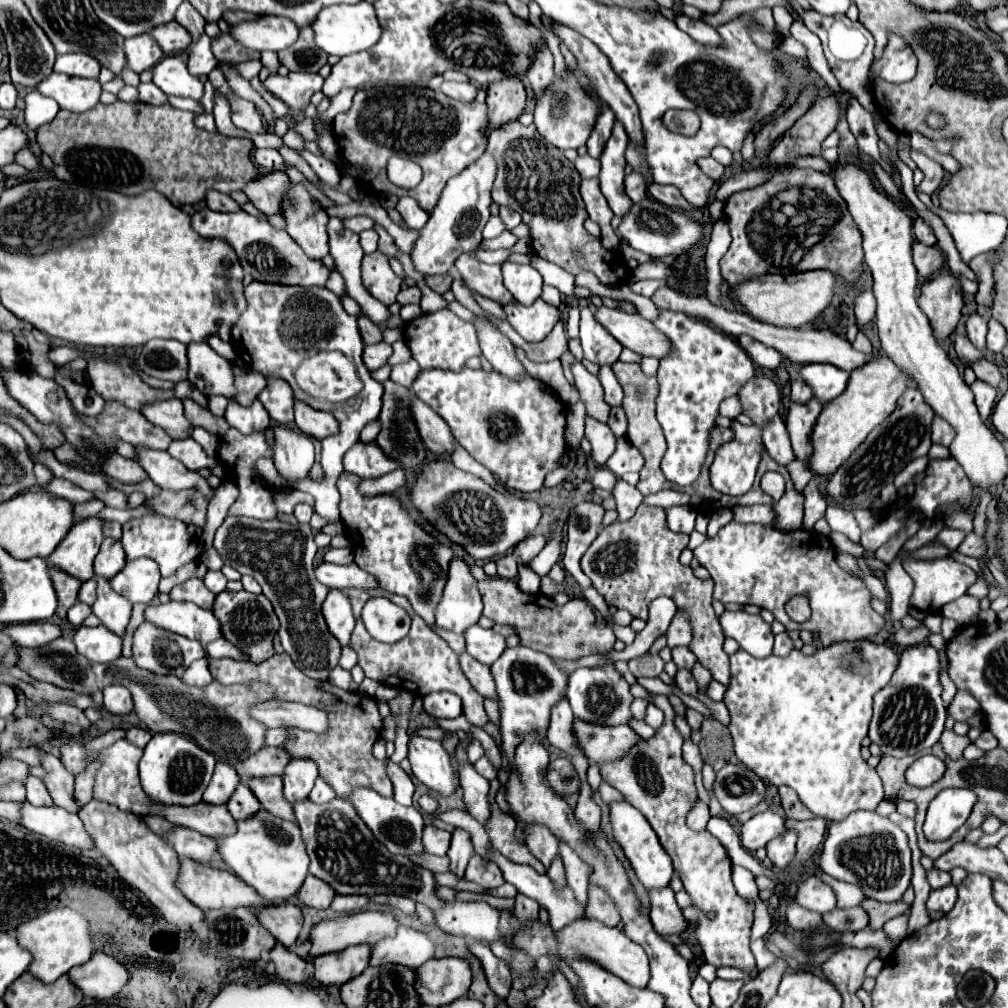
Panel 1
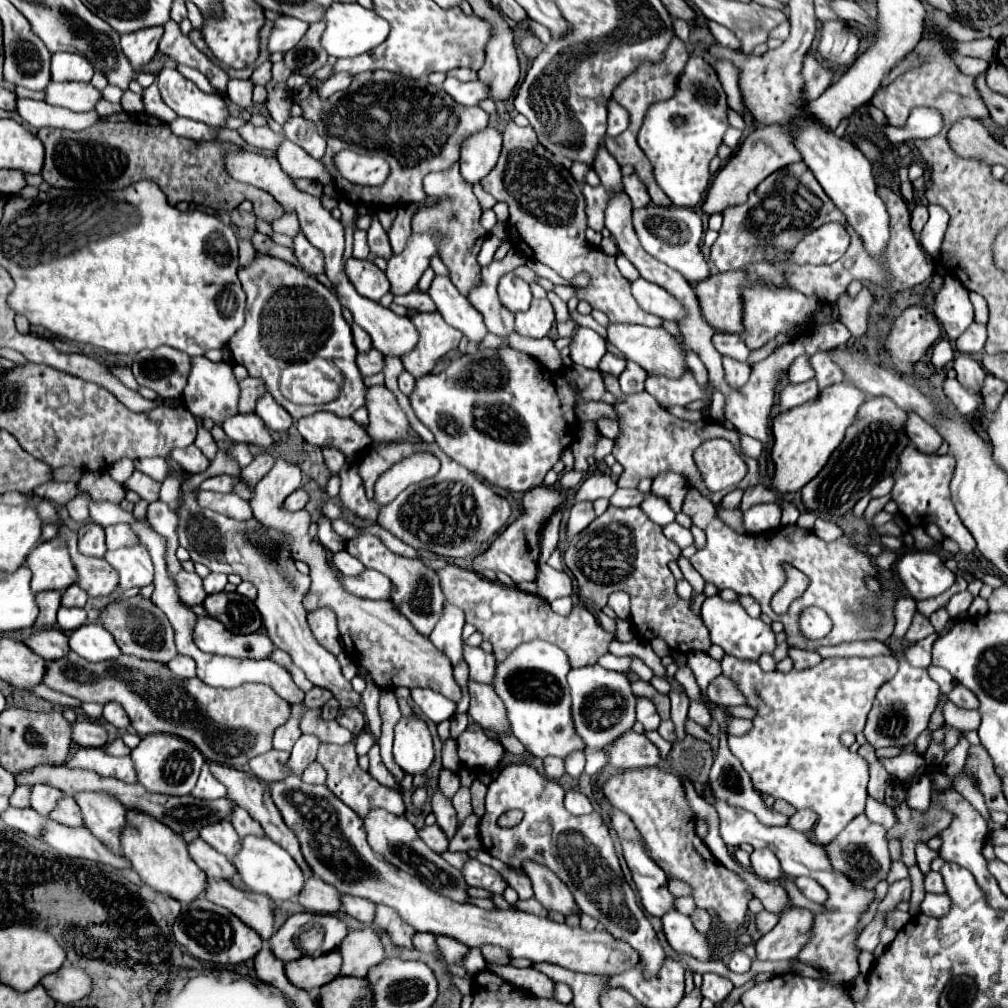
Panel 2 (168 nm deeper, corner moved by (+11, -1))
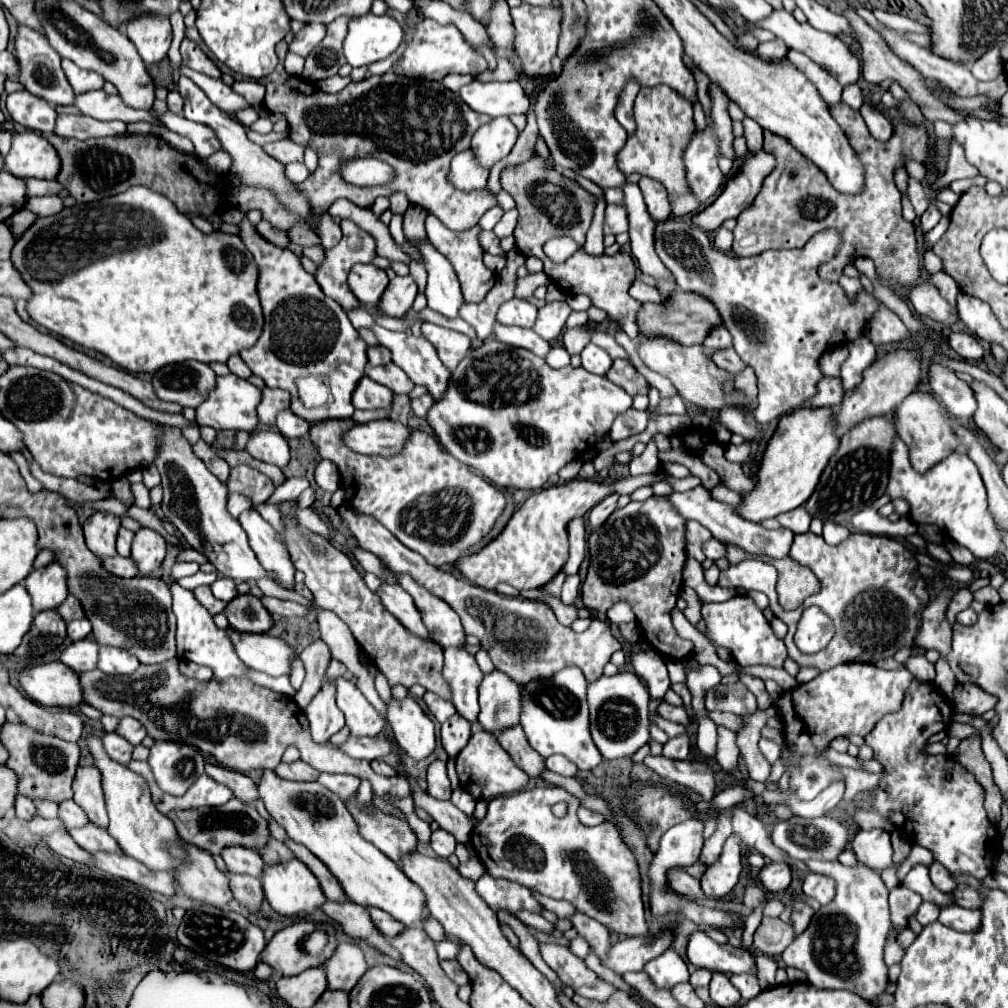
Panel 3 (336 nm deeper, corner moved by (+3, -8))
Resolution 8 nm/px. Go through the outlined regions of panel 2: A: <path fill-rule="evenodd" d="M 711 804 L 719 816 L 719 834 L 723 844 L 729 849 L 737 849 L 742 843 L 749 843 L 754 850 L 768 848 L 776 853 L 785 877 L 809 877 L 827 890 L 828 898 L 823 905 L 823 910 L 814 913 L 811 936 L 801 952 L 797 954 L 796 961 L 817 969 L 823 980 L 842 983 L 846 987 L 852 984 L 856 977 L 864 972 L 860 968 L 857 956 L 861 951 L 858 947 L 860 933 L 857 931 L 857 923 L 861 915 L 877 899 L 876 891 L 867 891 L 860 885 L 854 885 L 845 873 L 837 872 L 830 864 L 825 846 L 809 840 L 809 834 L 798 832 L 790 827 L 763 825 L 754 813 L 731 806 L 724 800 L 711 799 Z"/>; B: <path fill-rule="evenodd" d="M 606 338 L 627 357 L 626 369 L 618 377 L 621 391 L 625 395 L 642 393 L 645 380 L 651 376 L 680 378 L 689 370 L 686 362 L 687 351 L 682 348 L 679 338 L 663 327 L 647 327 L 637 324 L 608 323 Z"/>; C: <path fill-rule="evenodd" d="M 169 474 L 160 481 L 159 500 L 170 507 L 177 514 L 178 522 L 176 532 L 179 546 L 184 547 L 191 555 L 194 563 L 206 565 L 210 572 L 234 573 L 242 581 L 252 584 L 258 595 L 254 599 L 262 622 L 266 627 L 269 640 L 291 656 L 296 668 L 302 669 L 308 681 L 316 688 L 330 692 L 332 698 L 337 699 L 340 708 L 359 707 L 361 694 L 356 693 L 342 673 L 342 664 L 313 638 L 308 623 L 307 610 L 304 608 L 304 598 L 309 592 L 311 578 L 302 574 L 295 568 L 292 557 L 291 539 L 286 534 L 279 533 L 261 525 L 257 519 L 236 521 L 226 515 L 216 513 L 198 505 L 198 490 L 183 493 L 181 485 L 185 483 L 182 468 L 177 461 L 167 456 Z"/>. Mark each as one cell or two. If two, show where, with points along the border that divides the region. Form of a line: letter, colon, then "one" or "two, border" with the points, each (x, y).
A: one
B: two, border (627, 361), (634, 361), (648, 376)
C: one

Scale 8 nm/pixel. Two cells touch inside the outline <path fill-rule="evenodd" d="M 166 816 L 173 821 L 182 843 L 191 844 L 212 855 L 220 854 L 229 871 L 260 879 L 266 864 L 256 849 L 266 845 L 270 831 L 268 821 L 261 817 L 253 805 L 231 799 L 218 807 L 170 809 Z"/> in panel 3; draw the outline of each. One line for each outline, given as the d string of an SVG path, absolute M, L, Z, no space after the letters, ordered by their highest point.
M236 799L218 807L170 809L166 816L173 821L182 843L191 844L212 855L220 854L225 846L230 845L258 849L265 846L270 837L268 821L261 817L253 805L242 804Z
M225 846L220 856L229 871L236 874L247 874L257 879L260 879L262 869L266 865L262 857L257 854L256 849L245 848L245 846Z

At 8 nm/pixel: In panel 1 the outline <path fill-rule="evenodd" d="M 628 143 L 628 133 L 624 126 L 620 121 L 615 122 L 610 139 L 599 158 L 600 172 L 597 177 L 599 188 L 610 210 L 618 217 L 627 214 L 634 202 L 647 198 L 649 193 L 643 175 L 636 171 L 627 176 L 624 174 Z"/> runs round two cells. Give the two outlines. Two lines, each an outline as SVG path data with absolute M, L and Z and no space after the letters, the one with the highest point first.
M620 121L615 122L610 139L599 158L599 188L610 210L618 217L627 214L633 204L625 191L624 167L627 165L625 153L628 143L628 133L624 126Z
M636 171L630 175L625 175L625 191L632 203L647 198L649 189L646 186L645 177Z

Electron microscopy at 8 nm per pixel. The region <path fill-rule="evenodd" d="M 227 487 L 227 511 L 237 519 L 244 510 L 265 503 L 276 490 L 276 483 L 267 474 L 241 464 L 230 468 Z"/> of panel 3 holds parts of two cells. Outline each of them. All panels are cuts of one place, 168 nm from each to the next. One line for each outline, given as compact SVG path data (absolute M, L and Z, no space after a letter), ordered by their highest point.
M241 464L230 468L227 487L228 493L240 492L243 496L248 496L253 505L257 505L268 500L276 490L276 483L267 474L252 466Z
M240 492L228 493L227 511L237 519L241 512L253 506L252 500L248 496L243 496Z

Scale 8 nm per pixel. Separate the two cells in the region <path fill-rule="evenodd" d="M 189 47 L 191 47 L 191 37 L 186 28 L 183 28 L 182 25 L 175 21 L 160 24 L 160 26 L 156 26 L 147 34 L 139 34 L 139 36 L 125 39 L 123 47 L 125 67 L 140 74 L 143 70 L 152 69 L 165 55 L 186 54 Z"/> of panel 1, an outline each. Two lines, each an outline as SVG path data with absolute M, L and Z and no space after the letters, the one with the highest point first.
M175 21L160 24L149 31L149 34L160 45L161 52L164 52L165 55L186 54L191 47L191 37L188 30Z
M149 33L139 34L125 39L125 67L140 74L143 70L152 69L165 56L160 45L152 39Z

